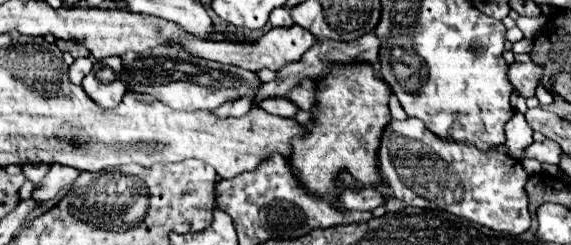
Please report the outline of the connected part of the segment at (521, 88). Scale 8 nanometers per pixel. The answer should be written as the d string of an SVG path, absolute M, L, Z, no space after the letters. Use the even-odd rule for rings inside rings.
M513 62L509 64L509 70L507 70L507 76L509 76L509 82L513 84L513 90L523 96L523 98L529 98L535 94L535 88L539 84L539 78L541 78L541 66L529 62L529 64L519 64L519 62Z

